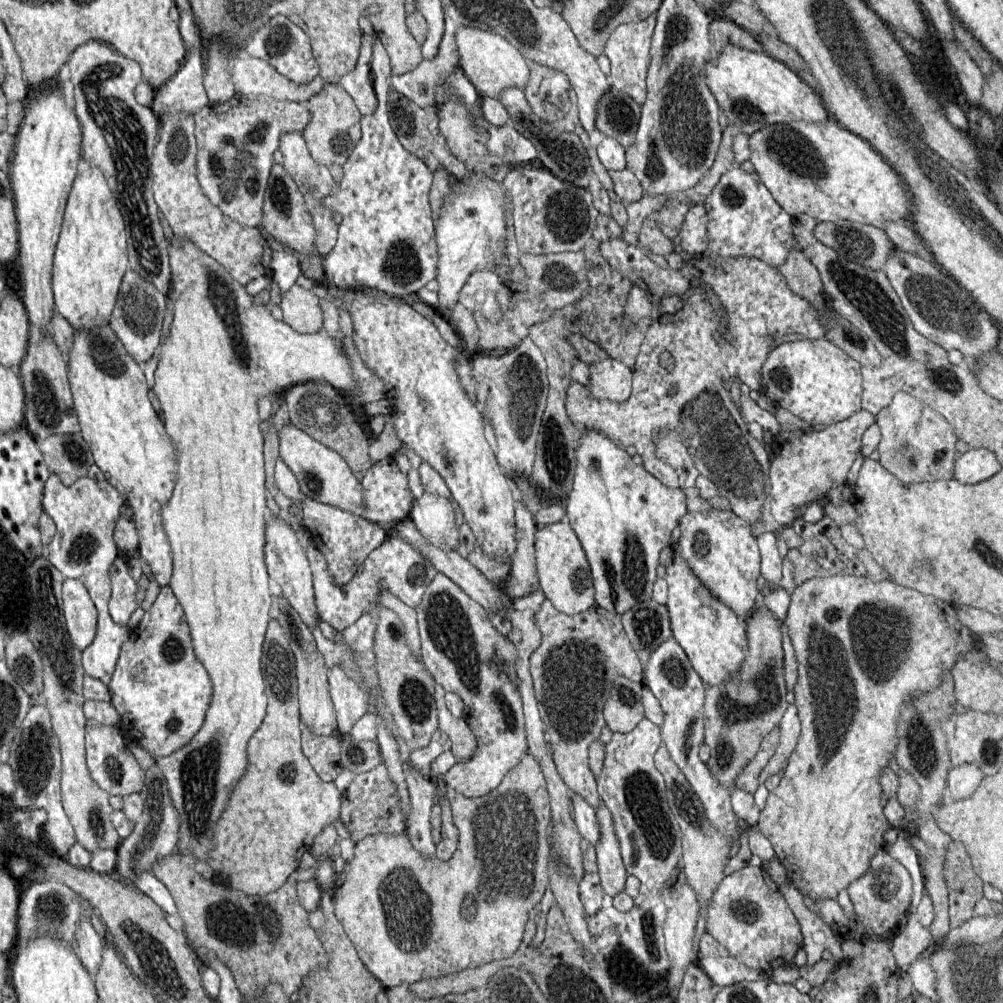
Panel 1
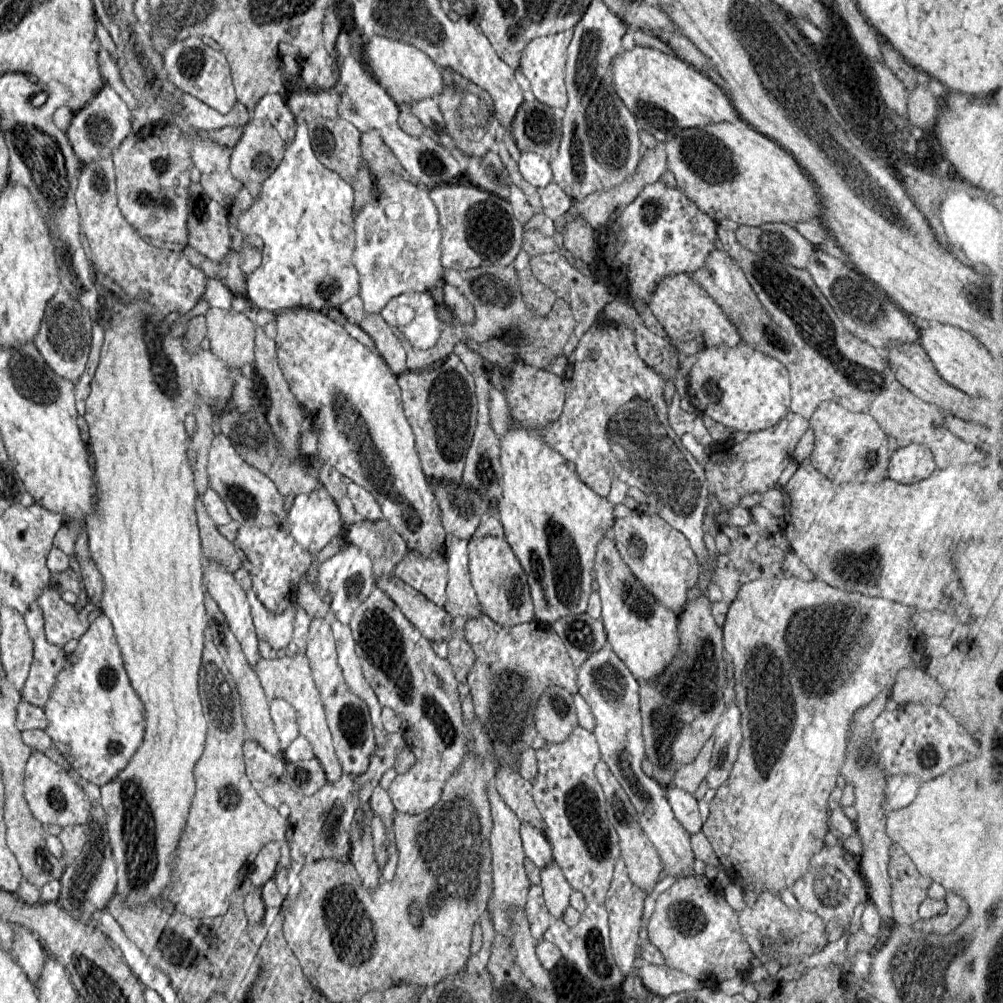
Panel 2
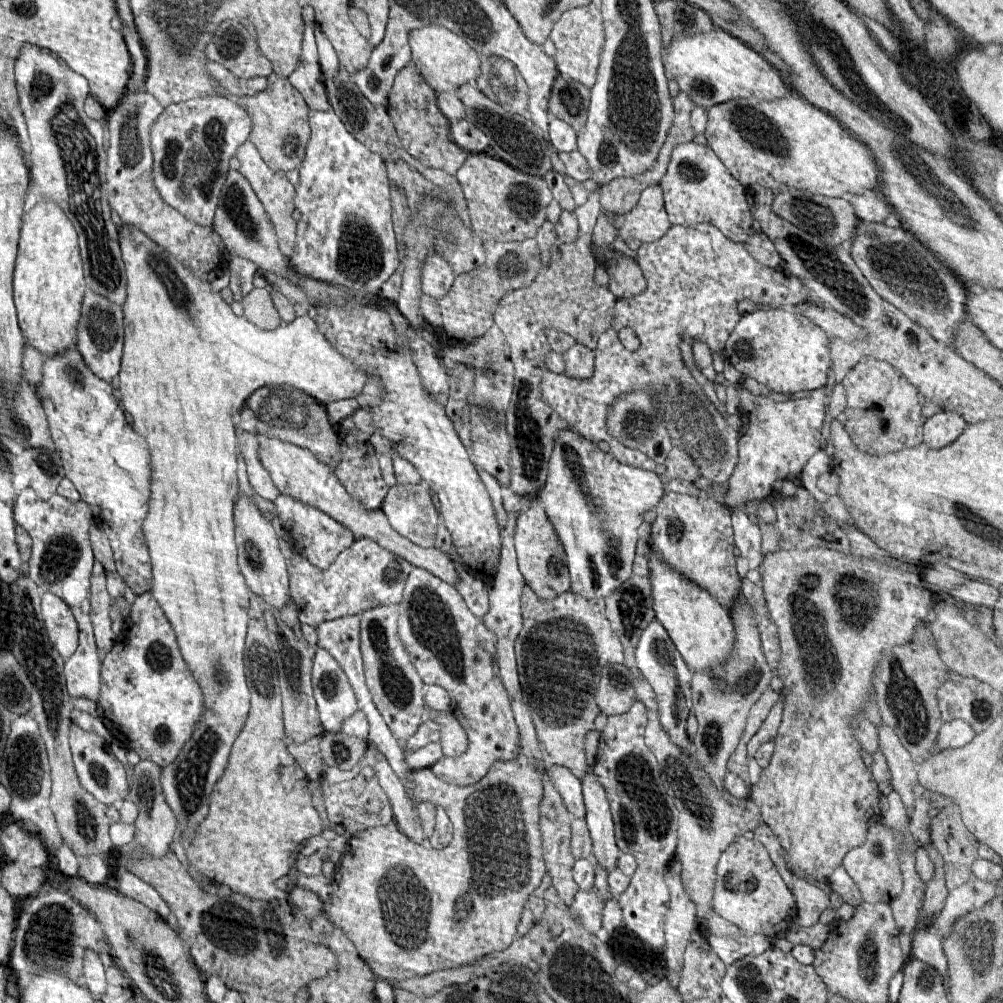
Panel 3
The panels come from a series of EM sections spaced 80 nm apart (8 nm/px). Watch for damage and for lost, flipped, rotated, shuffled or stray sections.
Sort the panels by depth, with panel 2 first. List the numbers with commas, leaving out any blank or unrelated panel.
2, 1, 3

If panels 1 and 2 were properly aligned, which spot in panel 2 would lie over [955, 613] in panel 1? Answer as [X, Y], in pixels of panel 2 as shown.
[892, 616]

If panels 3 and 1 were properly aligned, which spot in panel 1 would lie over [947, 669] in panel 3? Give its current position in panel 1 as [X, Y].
[964, 709]

